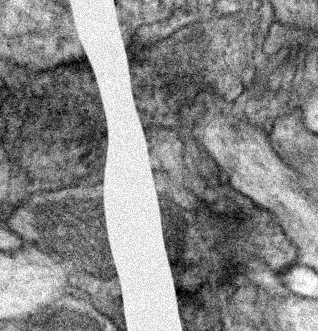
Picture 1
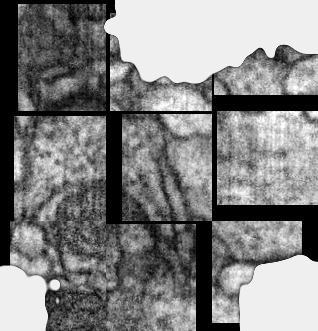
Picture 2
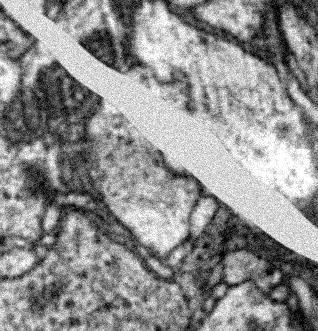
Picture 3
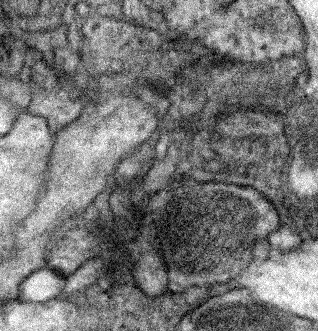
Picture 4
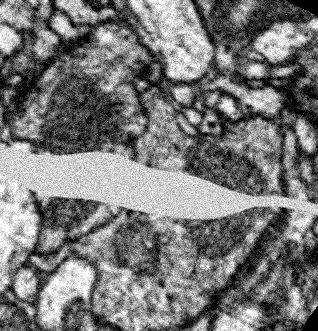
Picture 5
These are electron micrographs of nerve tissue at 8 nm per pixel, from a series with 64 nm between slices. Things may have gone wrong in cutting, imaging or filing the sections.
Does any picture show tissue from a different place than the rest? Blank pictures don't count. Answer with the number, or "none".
3

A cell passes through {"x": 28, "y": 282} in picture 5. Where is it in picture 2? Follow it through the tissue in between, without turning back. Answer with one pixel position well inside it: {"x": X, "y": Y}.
{"x": 28, "y": 239}

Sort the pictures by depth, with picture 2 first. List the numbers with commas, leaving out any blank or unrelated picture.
2, 4, 1, 5

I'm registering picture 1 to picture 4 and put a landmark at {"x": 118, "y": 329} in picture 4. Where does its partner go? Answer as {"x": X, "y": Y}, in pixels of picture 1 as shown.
{"x": 225, "y": 325}

